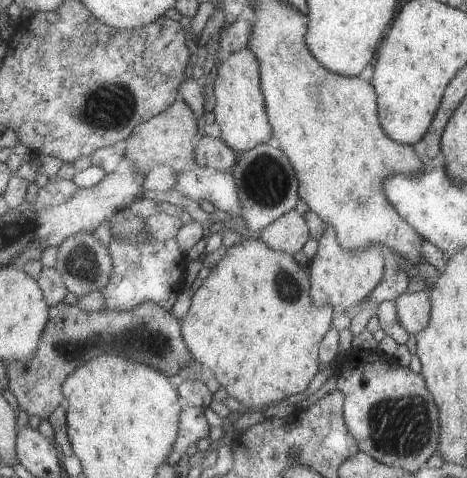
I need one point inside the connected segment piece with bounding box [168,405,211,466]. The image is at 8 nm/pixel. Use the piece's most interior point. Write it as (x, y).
(193, 425)

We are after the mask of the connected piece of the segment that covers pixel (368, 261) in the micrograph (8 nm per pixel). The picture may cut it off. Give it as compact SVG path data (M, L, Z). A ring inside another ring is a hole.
M329 226L318 242L318 249L307 268L310 273L311 298L317 306L343 305L353 314L361 304L380 285L388 261L388 250L383 245L371 245L364 251L350 251L338 241L335 227Z

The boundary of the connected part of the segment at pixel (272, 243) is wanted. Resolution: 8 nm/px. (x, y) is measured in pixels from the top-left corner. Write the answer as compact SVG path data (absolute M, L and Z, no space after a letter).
M293 209L266 226L257 236L273 250L293 255L303 250L307 240L311 239L311 232L303 215Z

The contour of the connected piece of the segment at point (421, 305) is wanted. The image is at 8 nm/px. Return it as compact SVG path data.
M427 291L405 292L395 302L400 321L411 334L417 336L426 329L432 315L432 298Z

